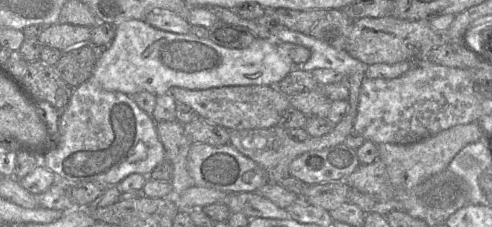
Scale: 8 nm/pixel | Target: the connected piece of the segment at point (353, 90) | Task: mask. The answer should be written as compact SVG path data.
M357 72L345 78L349 88L347 99L349 108L342 120L337 123L333 130L321 137L309 137L305 141L294 141L280 125L263 129L232 130L230 132L229 144L238 152L250 158L261 166L269 175L269 183L280 183L289 176L289 166L291 162L303 153L330 148L344 143L348 134L353 130L353 125L358 110L360 88L365 79L365 72Z

